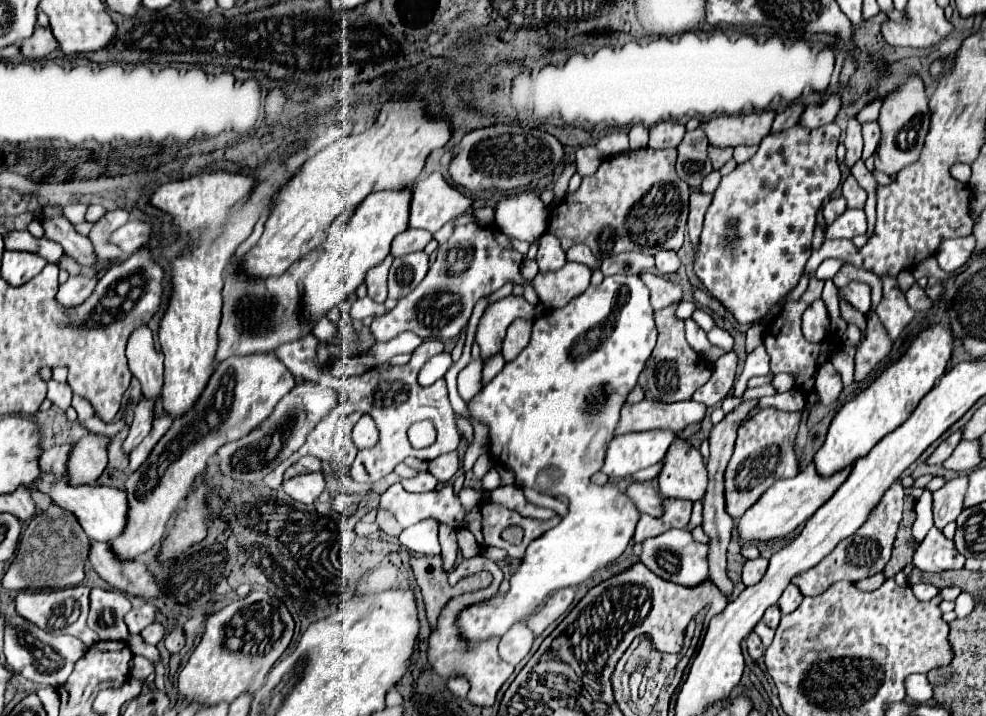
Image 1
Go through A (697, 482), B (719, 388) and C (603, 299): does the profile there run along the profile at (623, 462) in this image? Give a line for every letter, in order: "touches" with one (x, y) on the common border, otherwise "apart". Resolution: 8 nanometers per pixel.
A: touches (668, 448)
B: apart
C: touches (606, 453)

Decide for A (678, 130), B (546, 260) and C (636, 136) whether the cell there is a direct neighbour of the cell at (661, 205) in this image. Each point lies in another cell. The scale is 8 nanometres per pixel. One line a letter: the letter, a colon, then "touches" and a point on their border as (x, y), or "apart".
A: touches (660, 148)
B: touches (559, 242)
C: touches (639, 148)

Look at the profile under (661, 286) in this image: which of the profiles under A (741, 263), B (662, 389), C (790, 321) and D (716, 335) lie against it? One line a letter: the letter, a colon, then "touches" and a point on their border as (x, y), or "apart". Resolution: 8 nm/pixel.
A: apart
B: touches (666, 305)
C: apart
D: apart

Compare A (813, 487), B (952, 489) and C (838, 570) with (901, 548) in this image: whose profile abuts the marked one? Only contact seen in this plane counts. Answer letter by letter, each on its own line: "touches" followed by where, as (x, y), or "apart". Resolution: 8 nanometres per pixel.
A: apart
B: apart
C: touches (902, 510)

